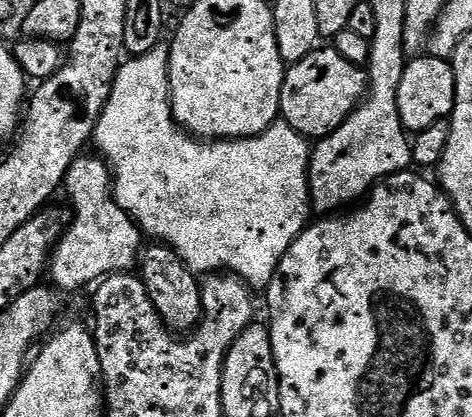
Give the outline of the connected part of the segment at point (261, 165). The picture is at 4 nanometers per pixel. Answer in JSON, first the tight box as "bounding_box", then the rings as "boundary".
{"bounding_box":[92,43,312,290],"boundary":[[[158,43],[150,53],[143,56],[127,59],[119,67],[108,102],[98,119],[92,144],[93,147],[99,148],[97,151],[100,153],[101,159],[110,166],[114,186],[114,203],[120,210],[124,210],[130,215],[143,233],[155,232],[158,235],[155,237],[161,243],[168,245],[196,274],[233,274],[245,280],[251,289],[265,290],[269,288],[272,278],[280,266],[280,258],[284,258],[288,246],[292,246],[294,239],[306,229],[307,223],[311,219],[312,201],[308,175],[312,151],[311,141],[296,130],[292,130],[292,126],[288,126],[284,122],[275,122],[271,124],[267,132],[262,132],[259,136],[249,136],[246,140],[207,142],[187,134],[178,127],[178,123],[174,121],[174,111],[170,109],[170,49],[165,43]]]}

